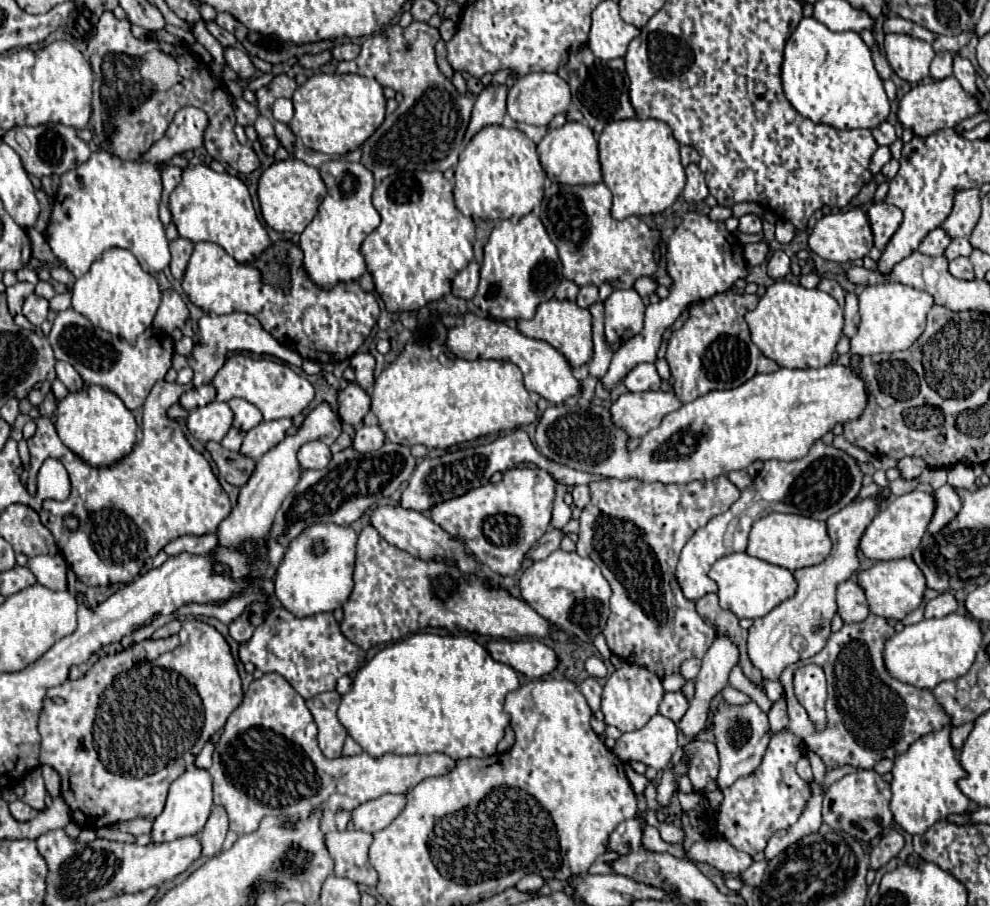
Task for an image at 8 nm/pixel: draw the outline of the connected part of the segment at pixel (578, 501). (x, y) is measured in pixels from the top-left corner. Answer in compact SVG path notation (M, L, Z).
M575 486L573 488L573 500L575 500L575 506L579 508L585 508L591 500L591 494L589 494L589 486Z

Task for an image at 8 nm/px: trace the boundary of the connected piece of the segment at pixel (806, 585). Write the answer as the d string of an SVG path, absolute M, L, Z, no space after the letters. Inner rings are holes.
M865 498L861 502L851 502L837 514L829 518L829 536L833 540L833 550L825 558L825 562L809 568L795 570L797 578L797 592L789 600L775 606L769 614L753 620L753 626L749 628L749 640L747 640L747 654L755 668L761 670L765 680L779 680L781 672L799 660L807 660L821 652L825 648L829 636L831 636L831 620L837 612L835 602L835 590L841 582L849 580L859 570L859 558L857 548L859 540L869 526L869 522L875 518L875 514L885 504L877 504L877 500Z

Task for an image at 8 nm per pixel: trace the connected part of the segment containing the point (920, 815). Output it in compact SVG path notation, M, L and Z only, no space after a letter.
M949 728L921 736L905 754L895 758L891 782L891 812L895 822L909 834L925 834L937 820L951 814L963 814L969 808L969 798L959 790L957 782L967 776L955 756L949 740Z

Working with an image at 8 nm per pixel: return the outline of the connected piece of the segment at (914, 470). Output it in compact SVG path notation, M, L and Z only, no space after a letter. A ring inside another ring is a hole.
M901 458L901 460L897 462L897 470L899 470L901 476L907 478L907 480L917 478L925 468L927 468L927 464L925 464L921 458Z

